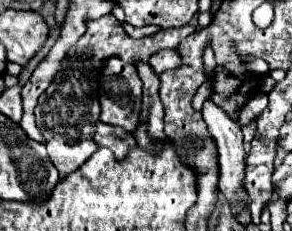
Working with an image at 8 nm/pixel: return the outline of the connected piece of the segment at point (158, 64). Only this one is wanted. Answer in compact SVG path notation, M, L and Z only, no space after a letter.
M167 49L167 51L159 51L155 57L151 57L151 59L149 59L149 65L153 67L153 71L155 71L157 75L161 75L161 73L167 71L167 69L177 69L177 67L181 67L183 61L181 61L181 55L179 55L177 49Z

